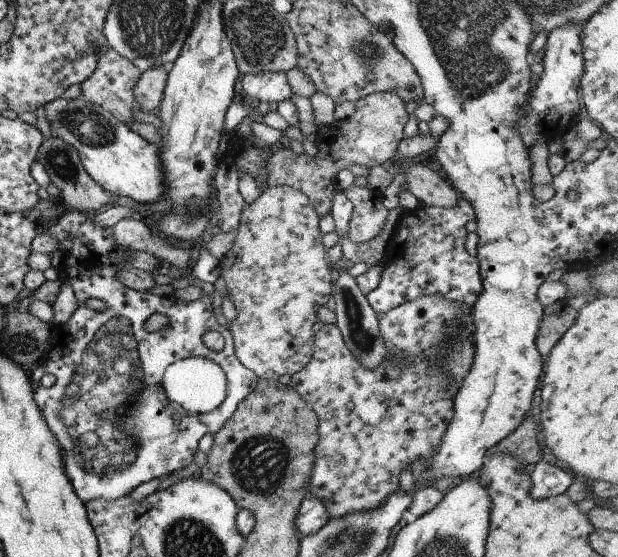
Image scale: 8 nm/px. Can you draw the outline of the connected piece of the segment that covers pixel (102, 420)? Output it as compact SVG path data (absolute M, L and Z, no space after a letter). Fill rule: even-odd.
M75 209L64 210L53 223L41 228L58 246L61 260L57 268L61 269L57 274L63 284L71 286L78 307L65 324L51 326L49 329L45 358L41 357L37 366L25 368L33 386L33 400L39 407L49 430L58 440L66 477L70 480L77 498L82 502L99 497L108 501L116 499L129 494L143 482L165 477L187 466L198 448L199 438L206 432L212 435L217 432L233 414L241 400L252 391L258 379L237 360L231 333L215 321L213 303L207 299L205 293L196 301L182 301L175 296L162 297L123 286L116 275L119 269L130 267L126 257L131 251L123 249L114 241L111 229L95 225L93 215L91 212L86 214ZM90 299L103 301L106 307L102 311L94 311L87 306ZM153 313L164 314L168 318L168 325L159 332L150 333L142 326L145 319ZM209 330L218 331L223 337L224 345L219 352L209 351L201 342L201 335ZM187 357L208 358L224 372L225 398L217 408L209 412L198 415L185 414L165 396L161 386L164 370L173 361ZM46 373L55 376L55 382L48 388L39 383L39 378Z

